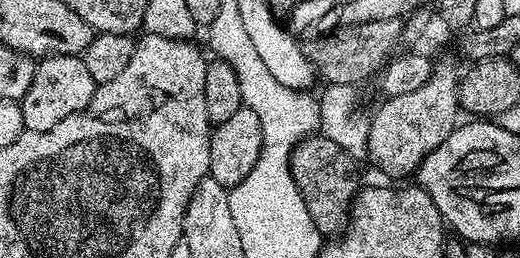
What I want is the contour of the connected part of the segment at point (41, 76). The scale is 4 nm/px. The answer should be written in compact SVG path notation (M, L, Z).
M81 55L48 56L37 61L32 78L32 86L28 86L28 94L20 102L22 105L22 126L27 132L43 132L52 130L68 114L83 112L92 102L95 90L92 74L88 74L88 66L84 66Z

